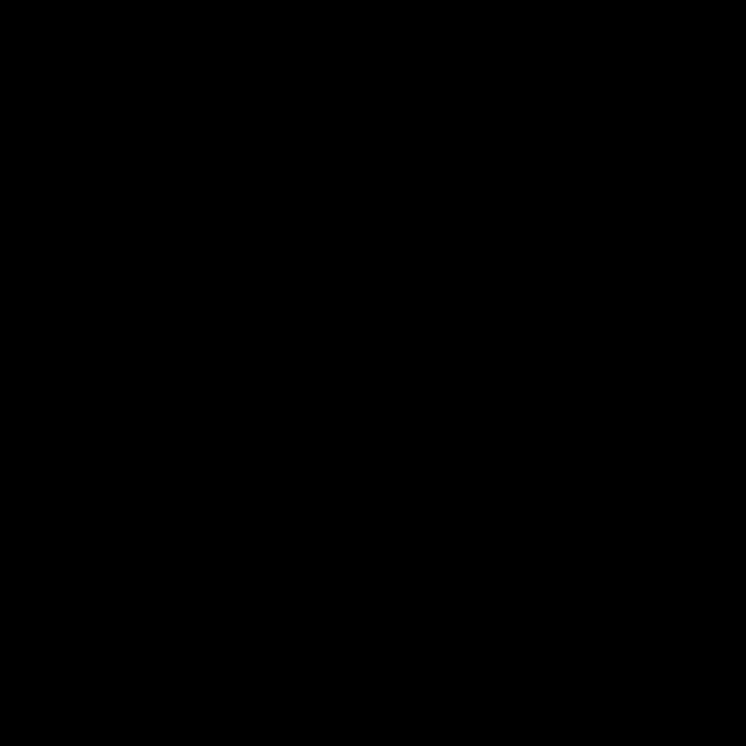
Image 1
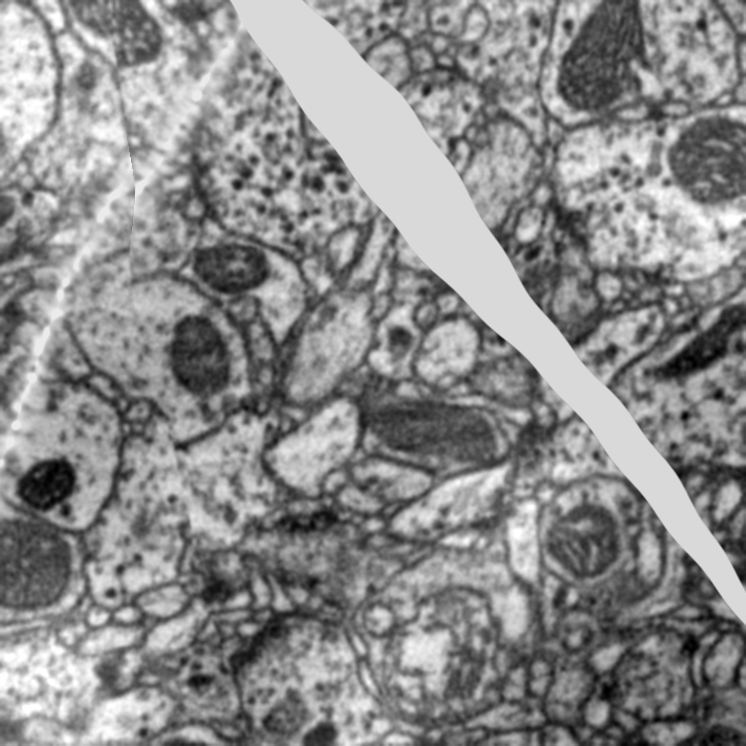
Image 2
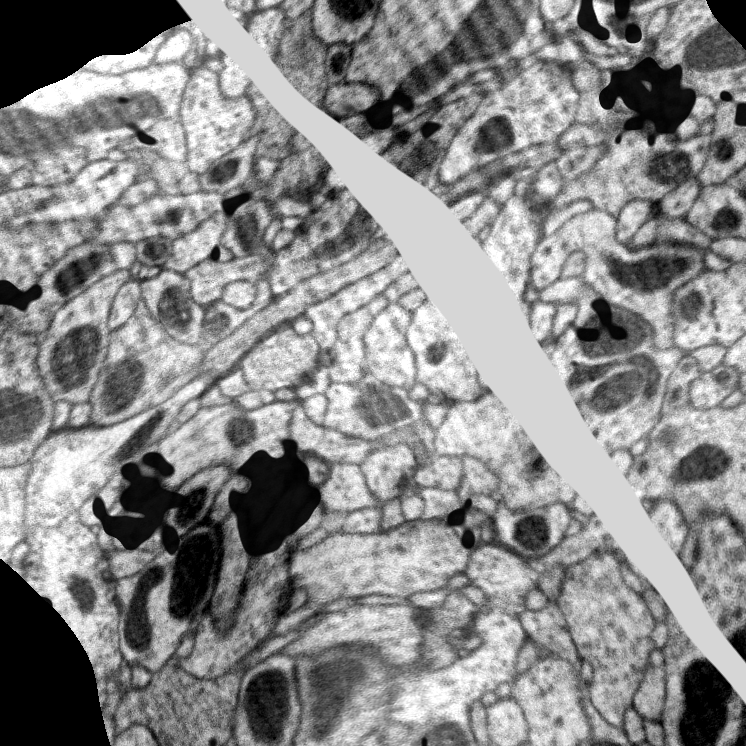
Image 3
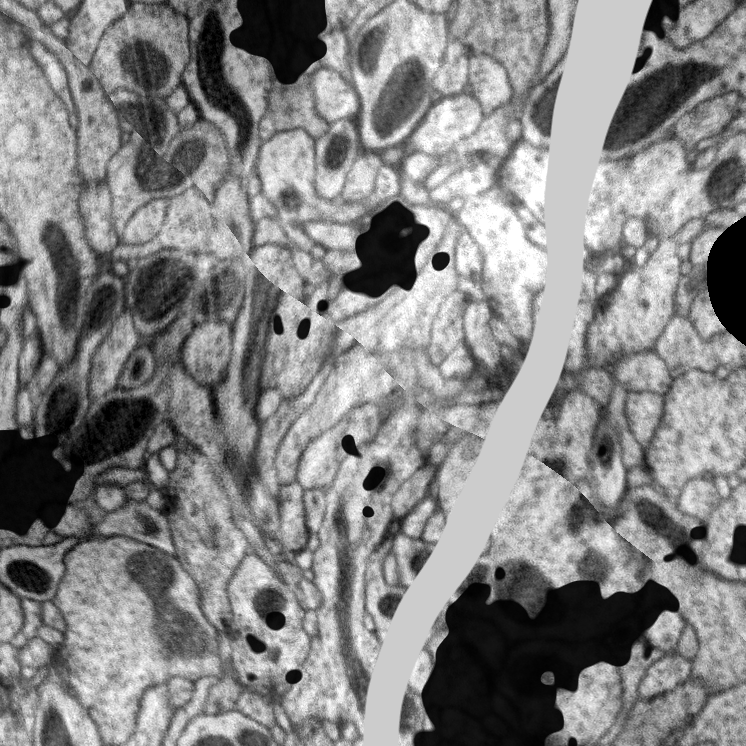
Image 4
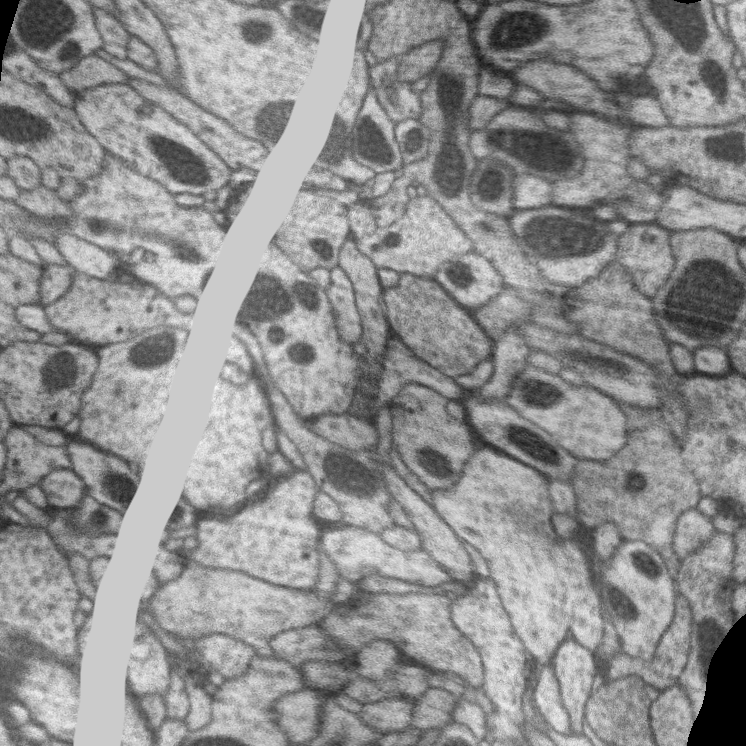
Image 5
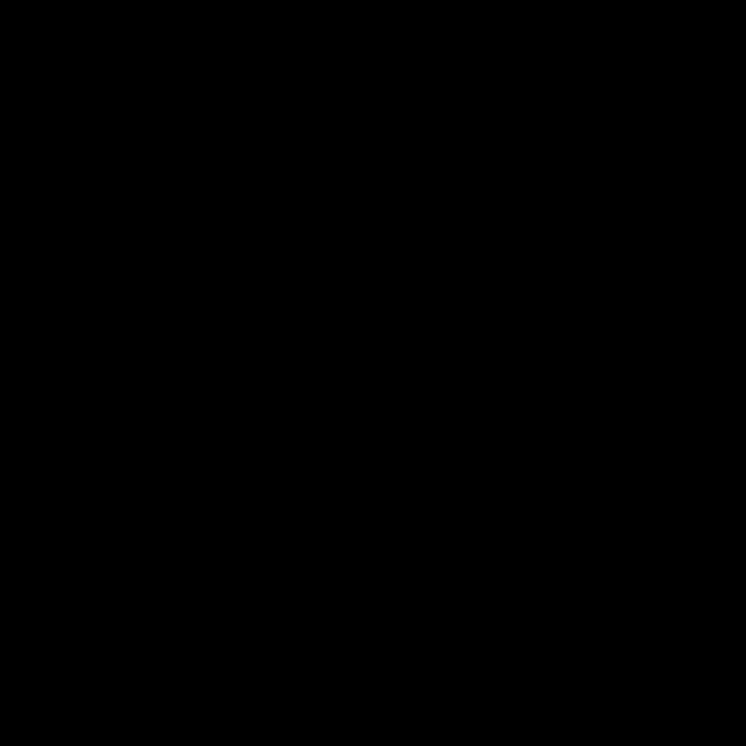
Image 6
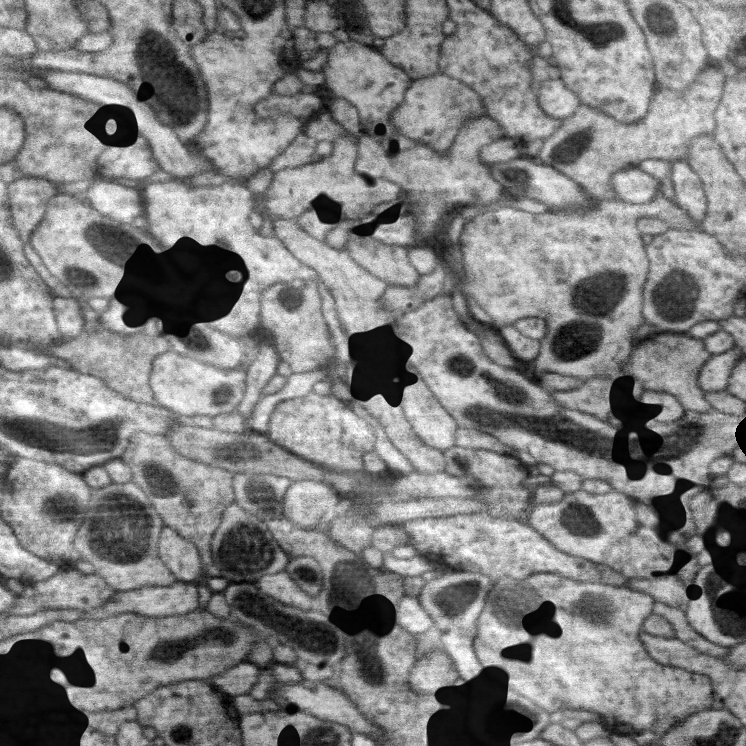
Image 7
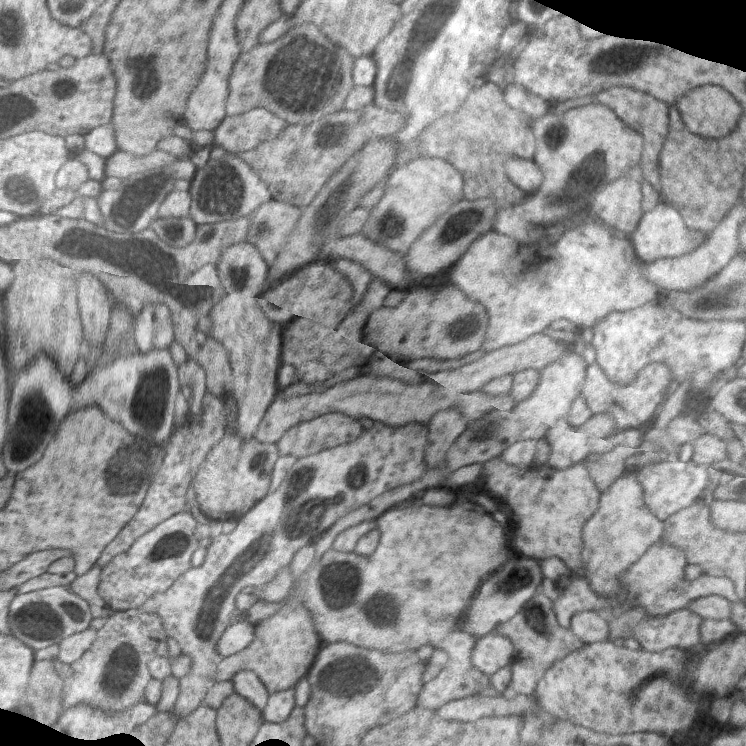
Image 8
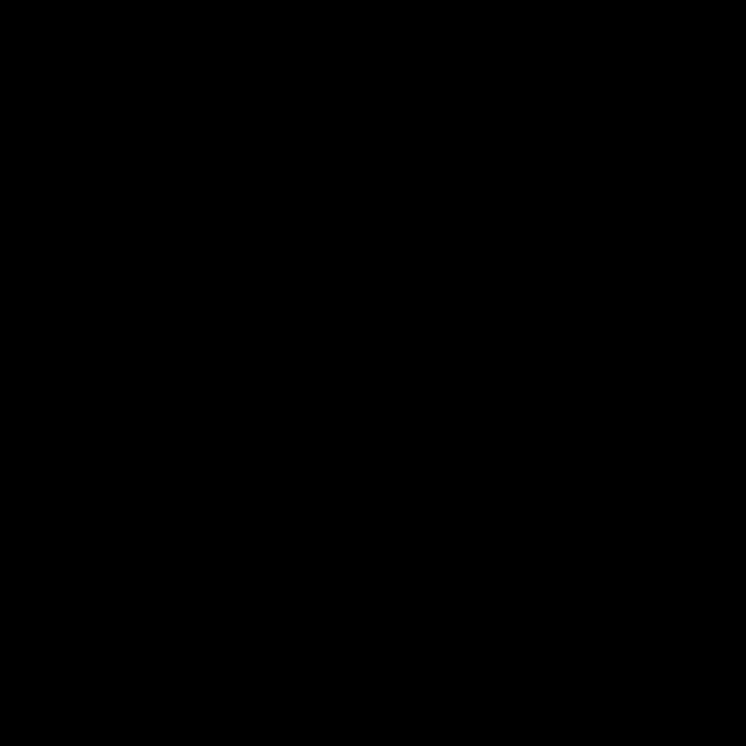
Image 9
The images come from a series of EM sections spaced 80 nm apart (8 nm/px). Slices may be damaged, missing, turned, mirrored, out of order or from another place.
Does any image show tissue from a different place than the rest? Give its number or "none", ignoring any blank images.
2

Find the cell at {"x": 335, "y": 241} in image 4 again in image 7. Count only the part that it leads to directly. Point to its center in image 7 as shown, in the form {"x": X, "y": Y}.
{"x": 265, "y": 367}

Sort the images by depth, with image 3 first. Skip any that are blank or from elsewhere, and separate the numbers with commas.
3, 4, 7, 8, 5

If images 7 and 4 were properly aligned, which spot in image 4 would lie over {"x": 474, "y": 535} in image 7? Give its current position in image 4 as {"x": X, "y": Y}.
{"x": 213, "y": 524}

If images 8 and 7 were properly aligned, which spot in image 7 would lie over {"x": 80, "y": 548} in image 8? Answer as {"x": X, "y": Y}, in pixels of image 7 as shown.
{"x": 623, "y": 614}

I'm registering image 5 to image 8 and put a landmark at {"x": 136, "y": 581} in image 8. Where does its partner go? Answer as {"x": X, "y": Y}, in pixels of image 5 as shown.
{"x": 129, "y": 132}

